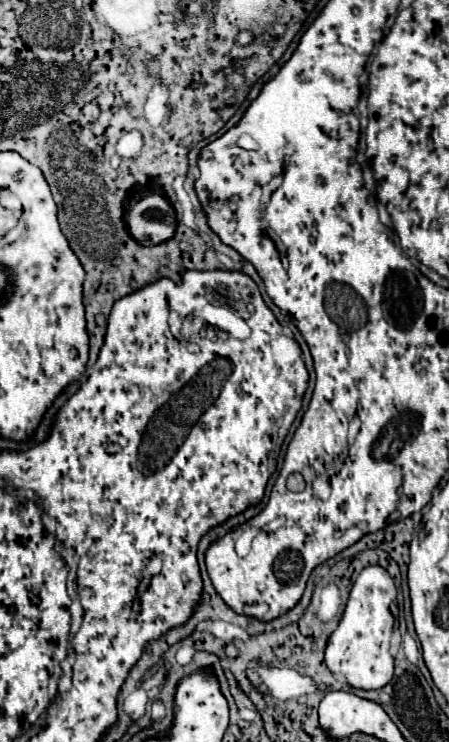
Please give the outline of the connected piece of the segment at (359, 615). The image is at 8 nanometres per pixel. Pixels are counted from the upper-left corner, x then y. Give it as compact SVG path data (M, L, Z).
M372 565L366 567L348 597L346 609L336 631L326 645L326 665L332 673L340 673L354 689L382 689L394 675L394 659L390 655L390 637L394 631L394 615L390 605L396 601L397 590L386 569Z

